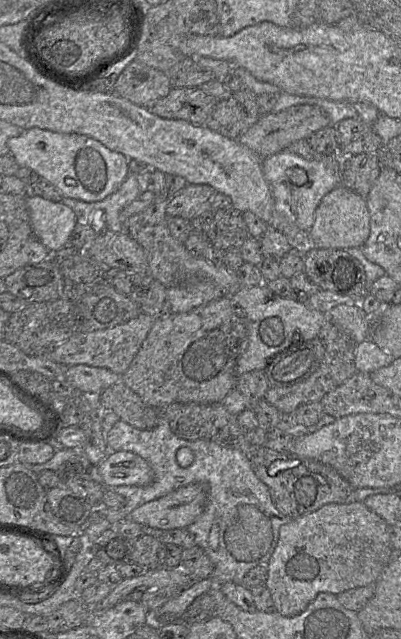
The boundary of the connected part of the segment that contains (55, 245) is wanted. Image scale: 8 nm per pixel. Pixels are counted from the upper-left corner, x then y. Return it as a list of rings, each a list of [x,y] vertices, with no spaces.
[[[40,196],[26,197],[25,202],[33,233],[51,254],[68,246],[77,225],[74,211],[62,202]]]

